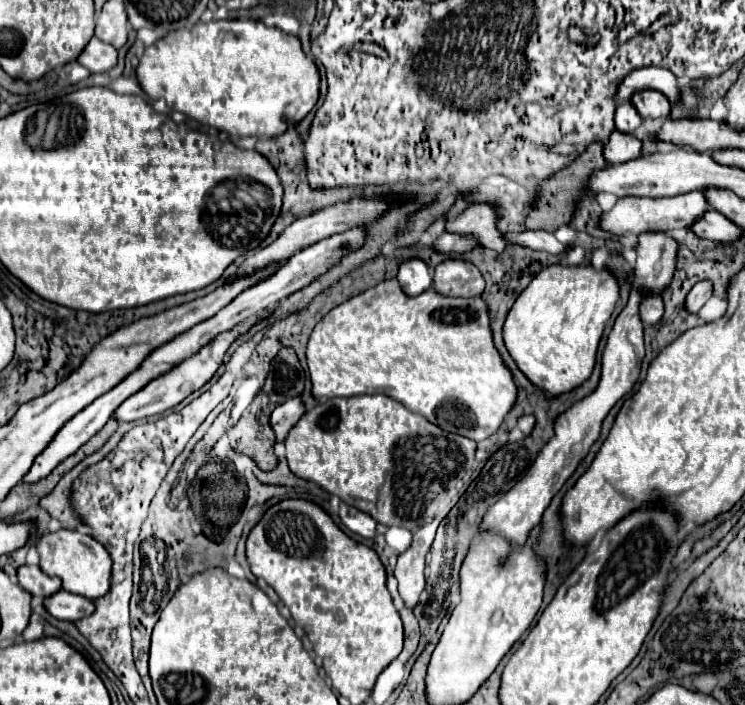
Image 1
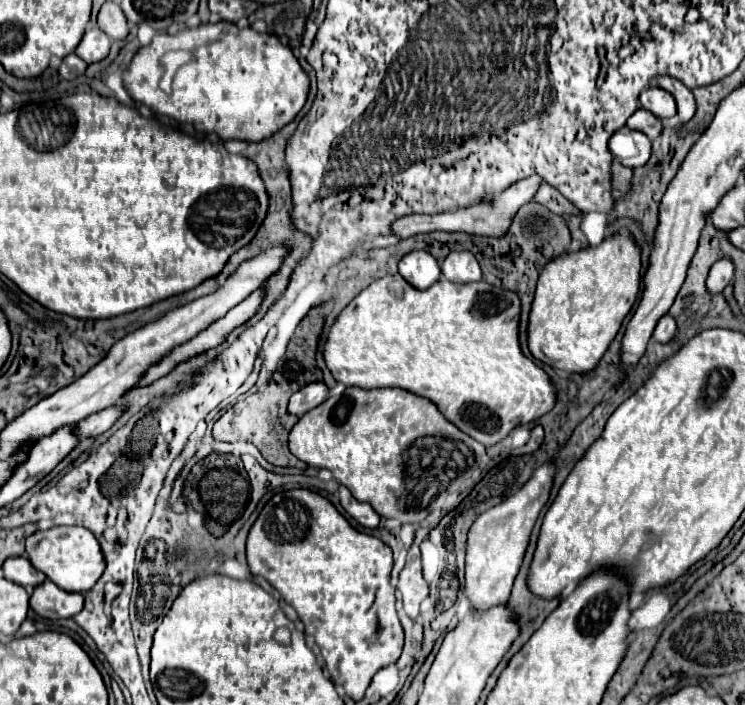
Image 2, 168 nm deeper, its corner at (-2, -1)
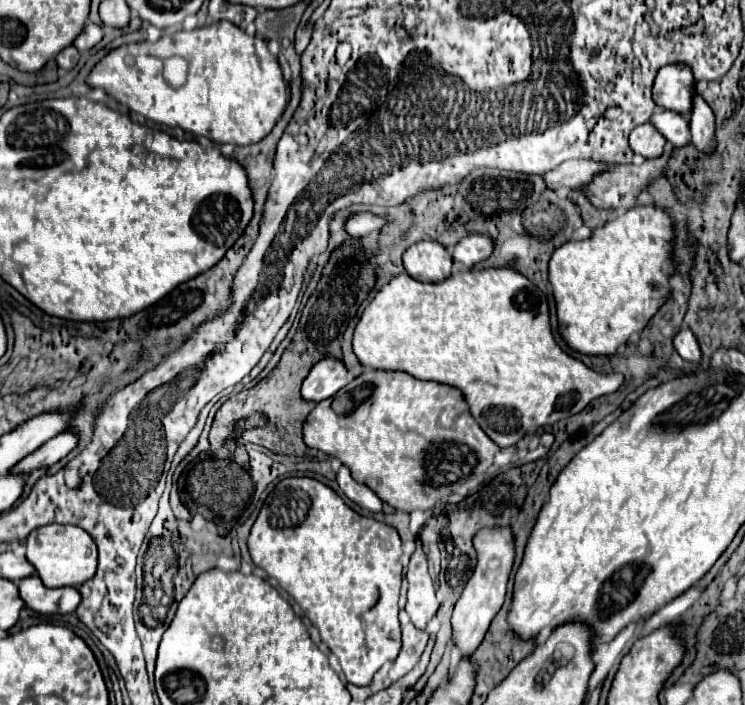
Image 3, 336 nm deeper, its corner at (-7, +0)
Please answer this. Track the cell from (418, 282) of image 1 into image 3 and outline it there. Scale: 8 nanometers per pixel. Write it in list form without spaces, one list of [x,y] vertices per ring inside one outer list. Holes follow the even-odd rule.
[[[418,241],[404,253],[404,269],[416,281],[438,283],[452,273],[452,257],[436,241]]]

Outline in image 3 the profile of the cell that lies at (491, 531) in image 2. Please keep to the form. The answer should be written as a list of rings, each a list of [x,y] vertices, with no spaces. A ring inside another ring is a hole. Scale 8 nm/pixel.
[[[512,525],[484,527],[474,535],[472,543],[476,549],[478,563],[476,563],[476,569],[474,569],[470,581],[466,583],[466,587],[462,591],[462,597],[458,599],[458,603],[454,607],[454,615],[452,615],[456,643],[462,651],[462,655],[472,655],[476,651],[476,647],[484,639],[492,619],[496,617],[496,613],[504,605],[506,587],[510,581],[510,573],[512,573],[514,557],[516,557],[516,537],[512,531]]]

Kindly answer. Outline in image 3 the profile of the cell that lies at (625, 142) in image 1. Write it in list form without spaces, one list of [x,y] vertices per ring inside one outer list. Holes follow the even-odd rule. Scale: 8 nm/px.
[[[644,123],[632,129],[628,143],[636,155],[642,155],[644,159],[658,159],[662,155],[666,139],[650,123]]]

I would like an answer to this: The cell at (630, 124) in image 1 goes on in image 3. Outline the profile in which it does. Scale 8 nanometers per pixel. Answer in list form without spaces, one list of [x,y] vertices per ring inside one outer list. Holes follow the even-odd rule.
[[[656,109],[650,117],[650,123],[654,123],[654,127],[664,135],[664,139],[668,143],[672,143],[674,147],[678,145],[686,145],[690,141],[690,133],[686,127],[686,119],[680,117],[674,111],[666,111],[666,109]]]

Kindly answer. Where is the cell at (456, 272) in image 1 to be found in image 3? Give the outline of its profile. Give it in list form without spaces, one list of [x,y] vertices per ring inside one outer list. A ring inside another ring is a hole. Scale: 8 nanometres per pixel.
[[[468,235],[454,249],[454,263],[462,263],[466,269],[472,269],[476,263],[488,259],[492,253],[492,239],[488,235]]]

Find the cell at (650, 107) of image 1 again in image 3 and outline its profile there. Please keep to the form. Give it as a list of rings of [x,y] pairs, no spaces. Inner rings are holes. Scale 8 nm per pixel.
[[[666,65],[658,71],[652,87],[654,103],[676,111],[676,113],[690,113],[694,95],[694,77],[686,65]]]

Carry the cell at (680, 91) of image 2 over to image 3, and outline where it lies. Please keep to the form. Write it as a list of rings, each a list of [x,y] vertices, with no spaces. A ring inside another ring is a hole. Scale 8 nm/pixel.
[[[694,95],[692,103],[694,105],[692,105],[690,121],[688,121],[692,143],[700,151],[710,151],[710,141],[714,135],[714,113],[712,113],[710,105],[700,95]]]

